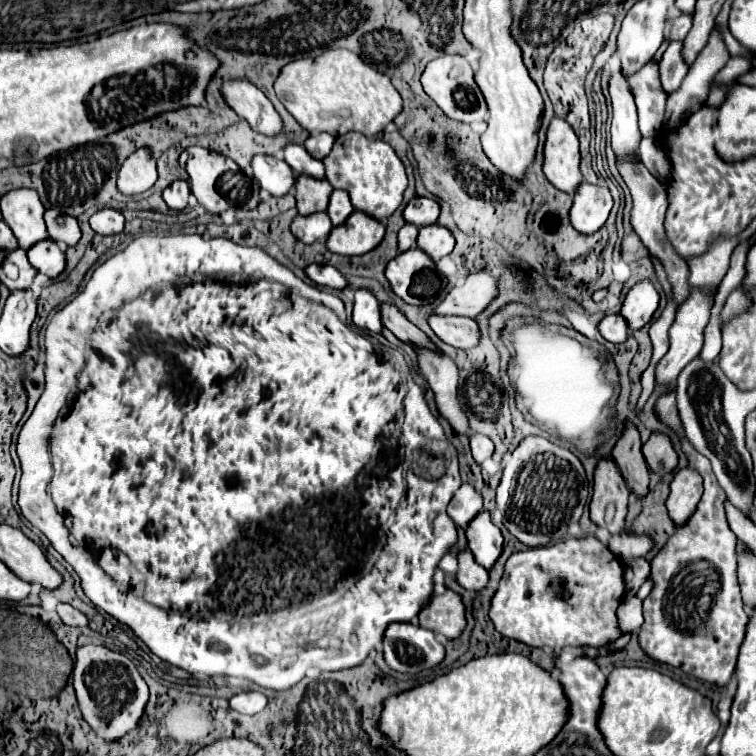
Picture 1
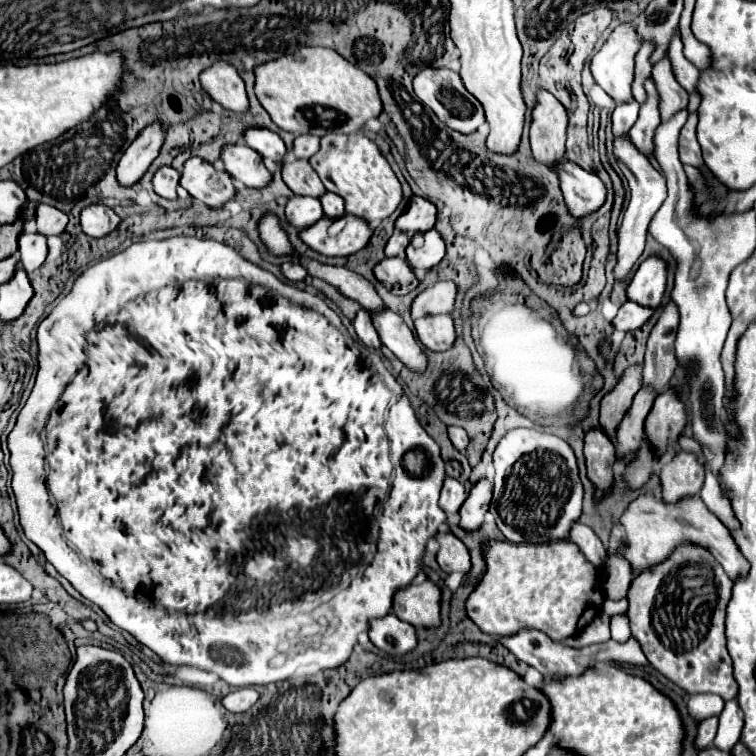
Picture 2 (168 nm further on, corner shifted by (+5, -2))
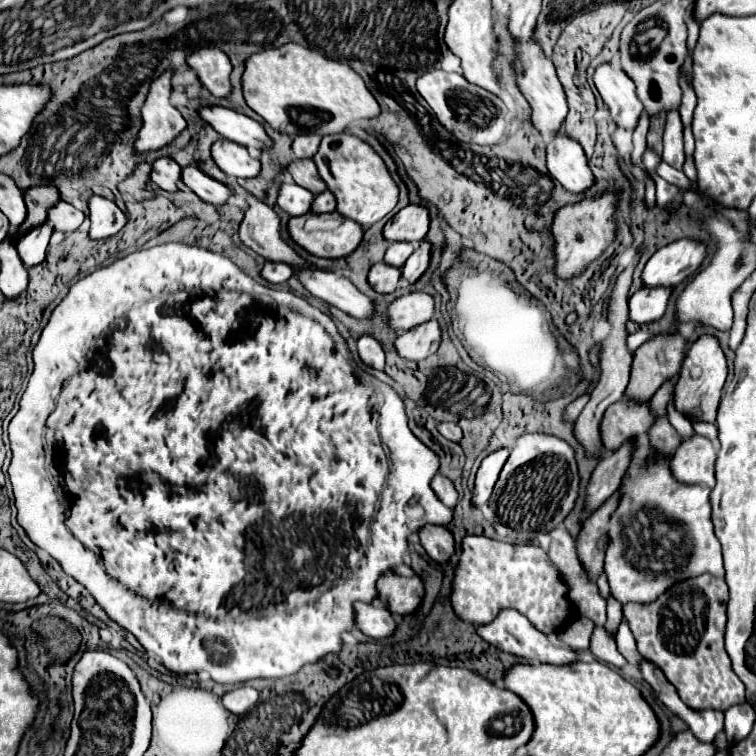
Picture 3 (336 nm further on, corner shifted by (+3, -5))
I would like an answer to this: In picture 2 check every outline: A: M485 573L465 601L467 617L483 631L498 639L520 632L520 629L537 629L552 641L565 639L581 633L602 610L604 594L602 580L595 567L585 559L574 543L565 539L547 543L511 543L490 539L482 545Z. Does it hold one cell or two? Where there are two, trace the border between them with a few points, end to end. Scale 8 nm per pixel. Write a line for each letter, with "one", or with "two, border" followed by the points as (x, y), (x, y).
A: one

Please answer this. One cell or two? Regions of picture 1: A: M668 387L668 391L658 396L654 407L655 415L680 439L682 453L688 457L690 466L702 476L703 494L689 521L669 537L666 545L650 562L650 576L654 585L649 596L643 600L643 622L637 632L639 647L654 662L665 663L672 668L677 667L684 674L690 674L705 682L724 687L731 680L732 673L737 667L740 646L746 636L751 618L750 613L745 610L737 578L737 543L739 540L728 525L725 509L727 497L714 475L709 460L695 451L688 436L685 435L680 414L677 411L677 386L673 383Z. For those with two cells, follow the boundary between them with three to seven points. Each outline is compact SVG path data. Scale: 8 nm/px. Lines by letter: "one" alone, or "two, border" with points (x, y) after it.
A: one

